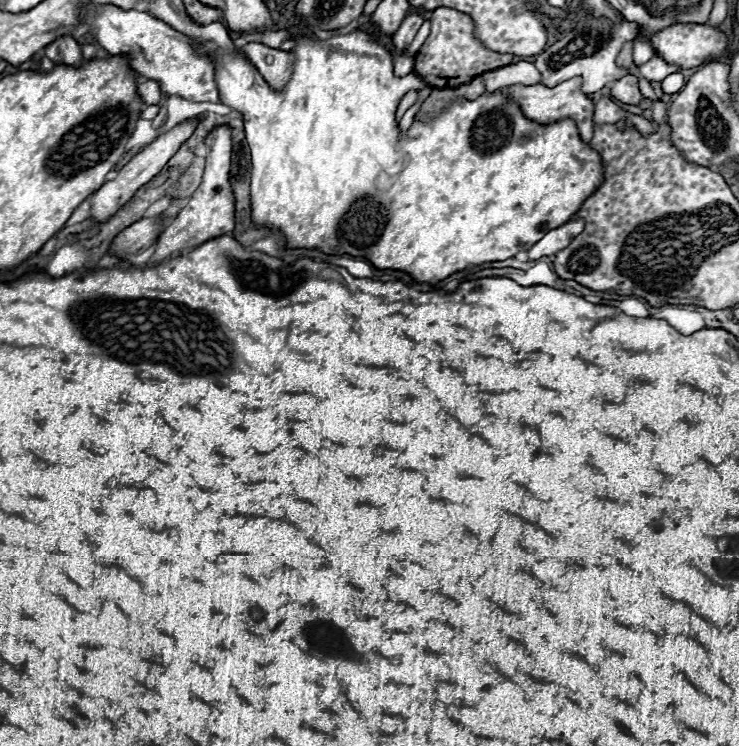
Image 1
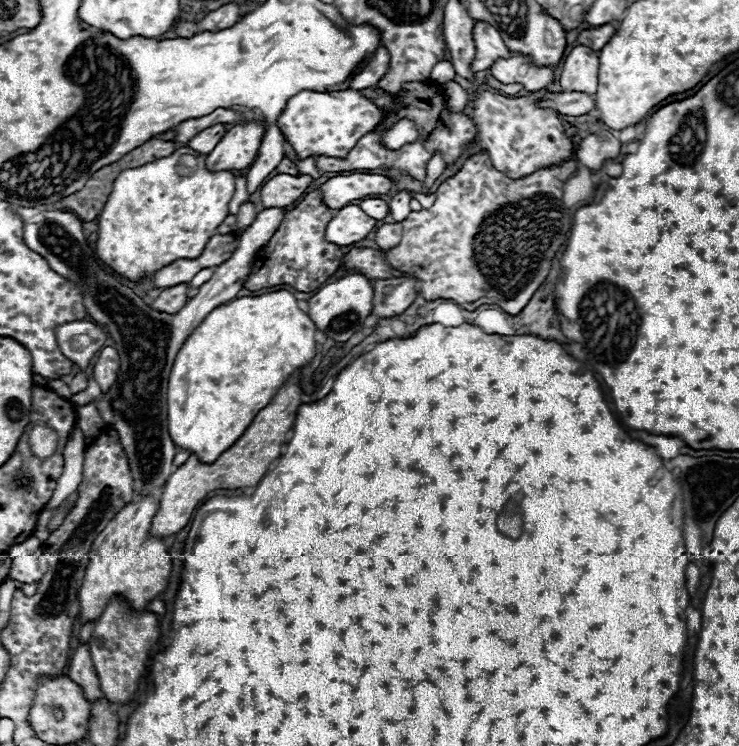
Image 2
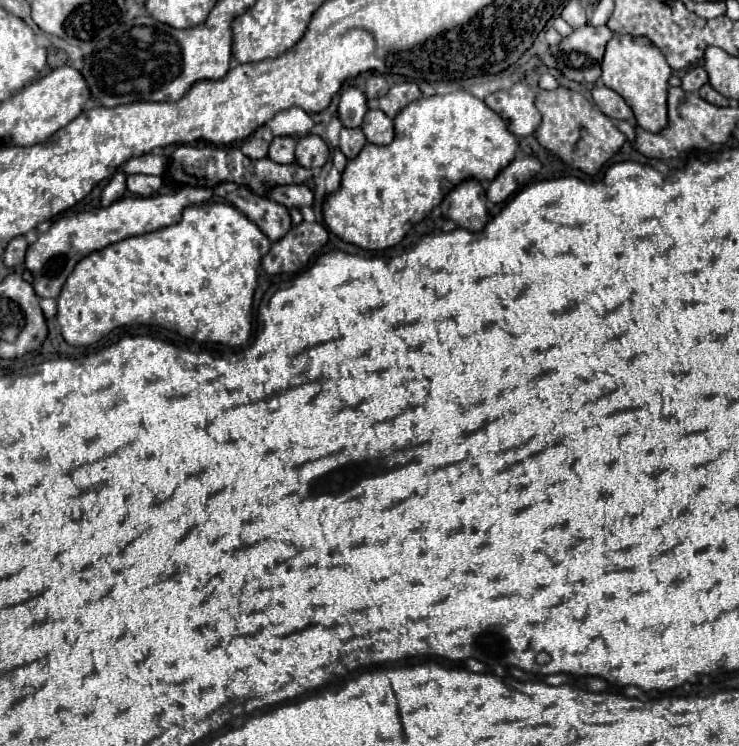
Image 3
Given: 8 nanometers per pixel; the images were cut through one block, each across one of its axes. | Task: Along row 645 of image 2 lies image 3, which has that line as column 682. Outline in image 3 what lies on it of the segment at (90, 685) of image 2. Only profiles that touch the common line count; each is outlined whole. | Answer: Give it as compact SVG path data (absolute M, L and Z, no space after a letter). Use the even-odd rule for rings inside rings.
M696 66L696 68L688 70L686 76L682 78L682 88L686 92L698 92L704 84L708 84L708 76L706 76L704 66Z

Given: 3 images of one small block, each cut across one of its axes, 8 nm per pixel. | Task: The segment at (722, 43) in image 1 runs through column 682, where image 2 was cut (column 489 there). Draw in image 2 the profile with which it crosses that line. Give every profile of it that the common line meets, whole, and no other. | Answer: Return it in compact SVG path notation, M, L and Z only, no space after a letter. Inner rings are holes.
M476 22L474 40L476 40L476 60L472 62L472 68L476 68L476 72L488 70L500 58L510 58L510 50L506 48L498 30L488 22Z

